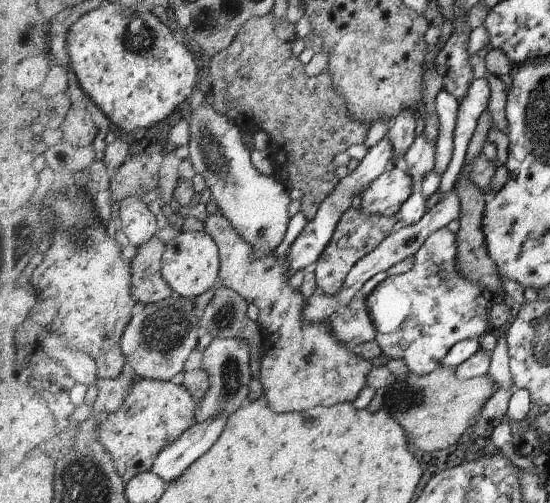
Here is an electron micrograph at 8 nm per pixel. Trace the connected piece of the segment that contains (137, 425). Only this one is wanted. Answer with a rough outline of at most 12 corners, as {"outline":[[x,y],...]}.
{"outline":[[143,377],[98,439],[127,486],[198,425],[184,384]]}

